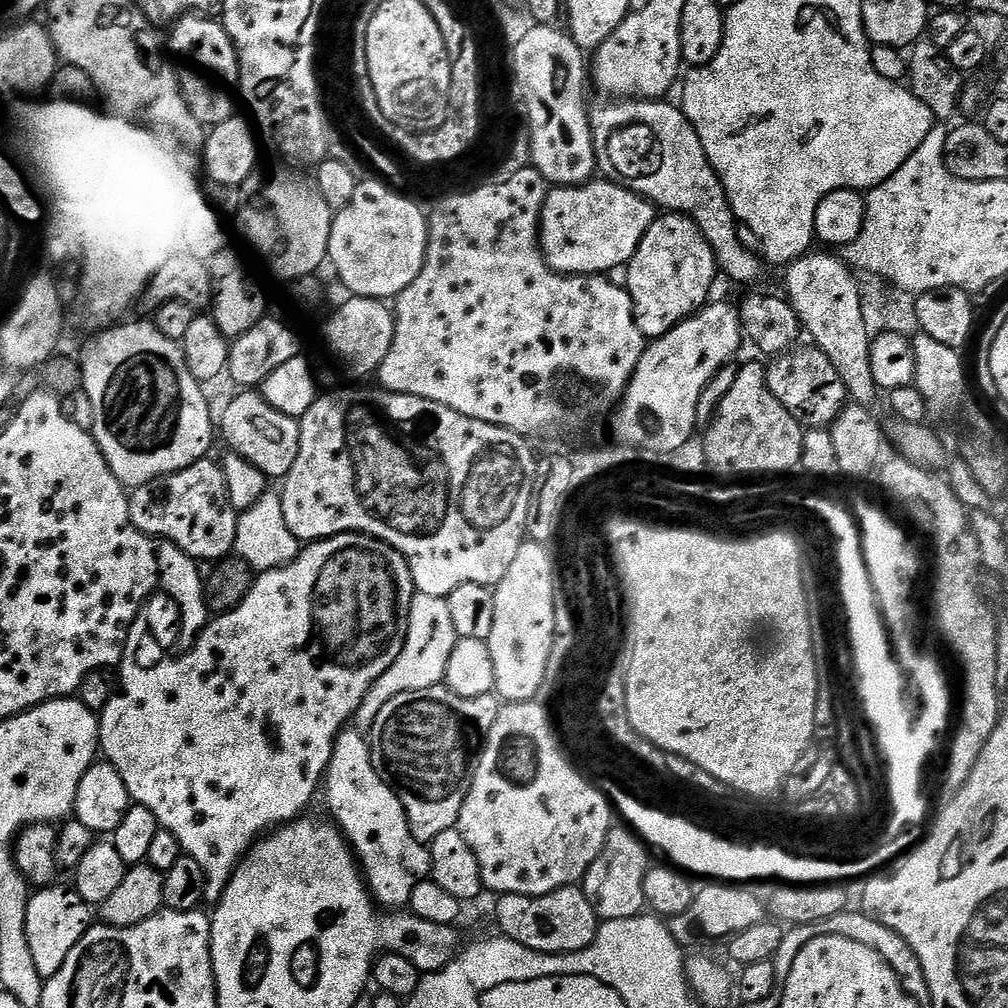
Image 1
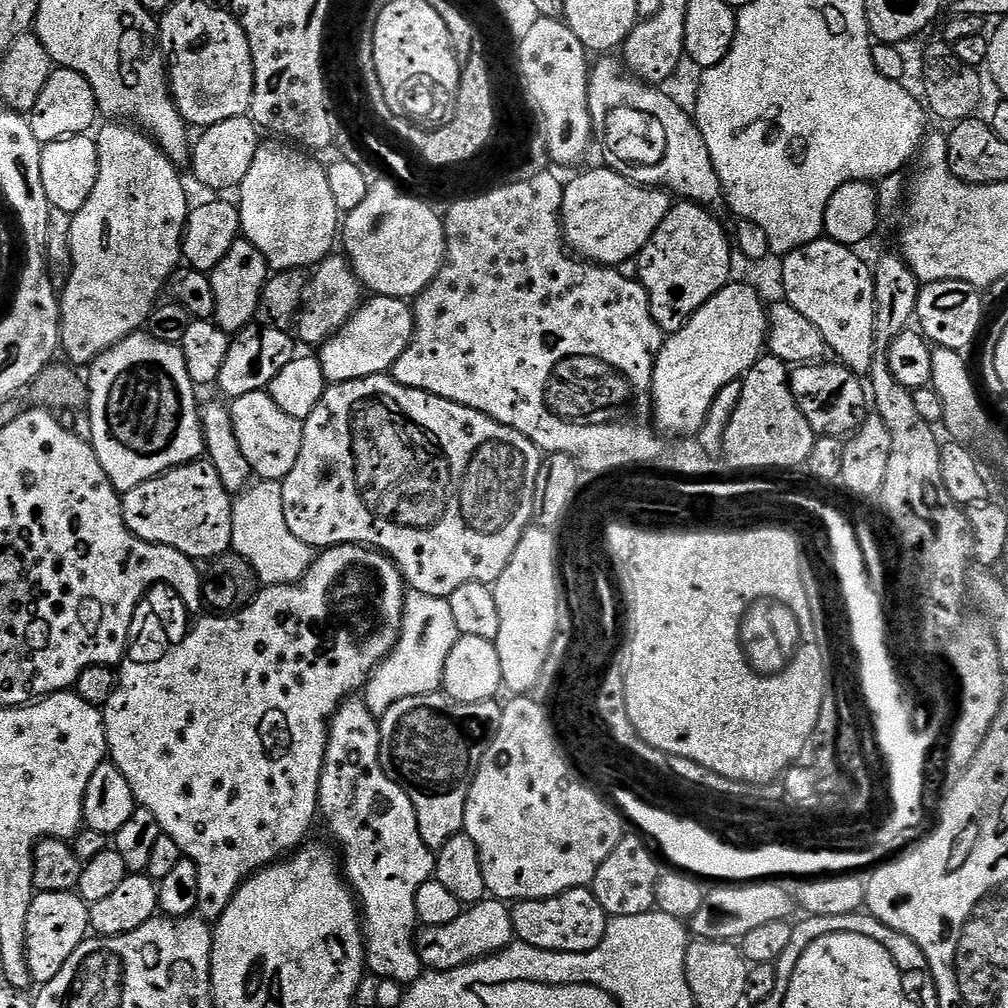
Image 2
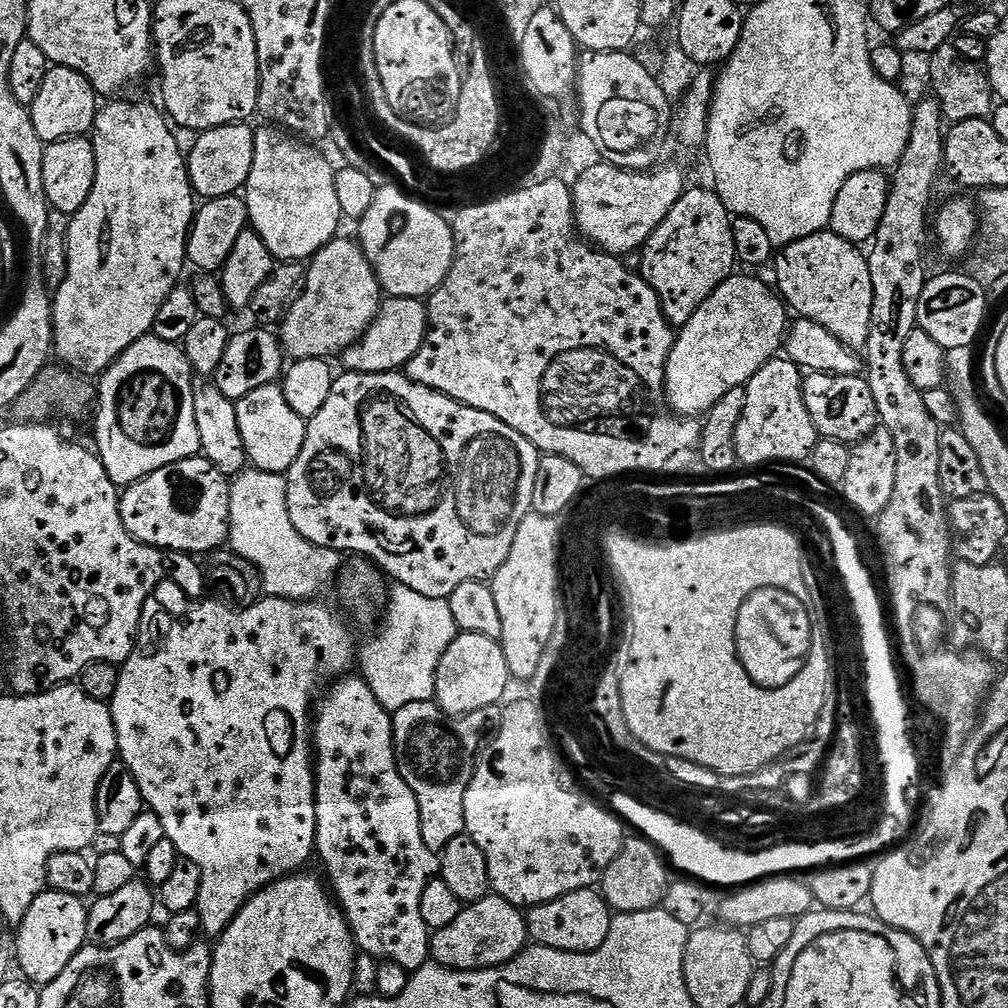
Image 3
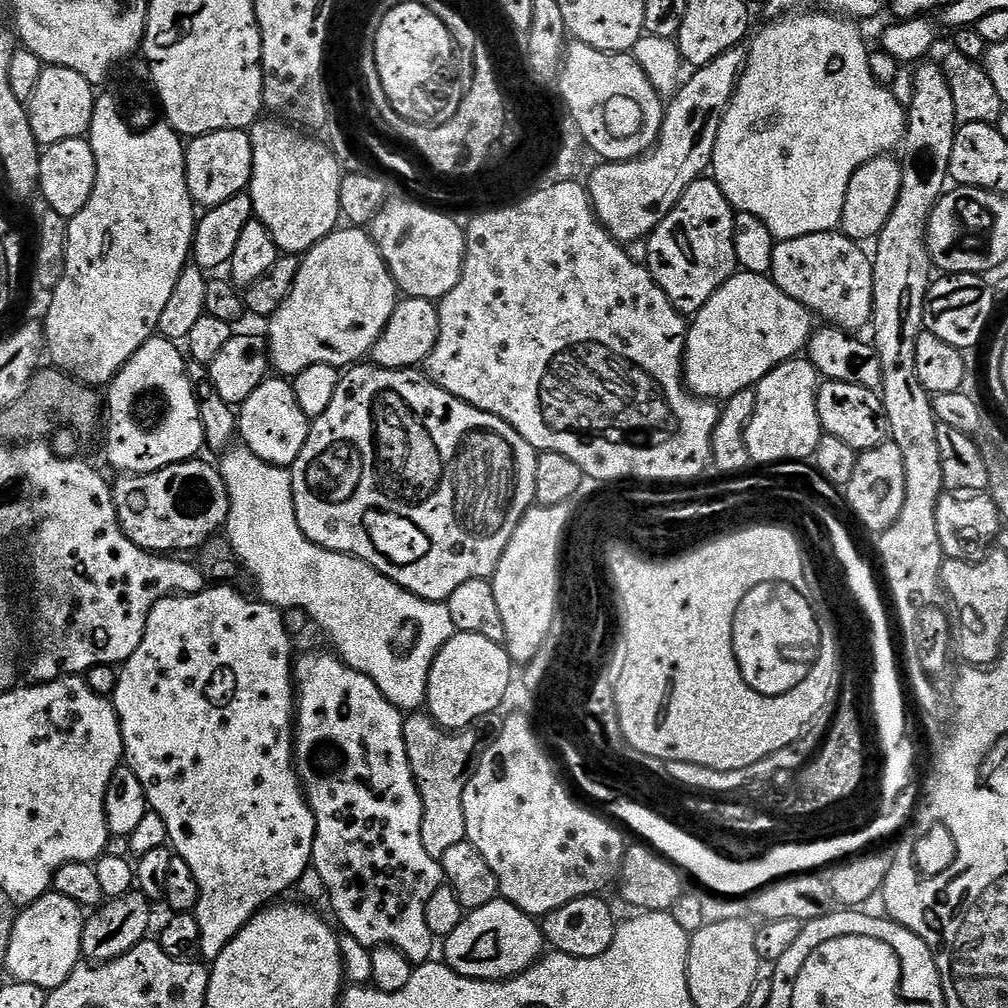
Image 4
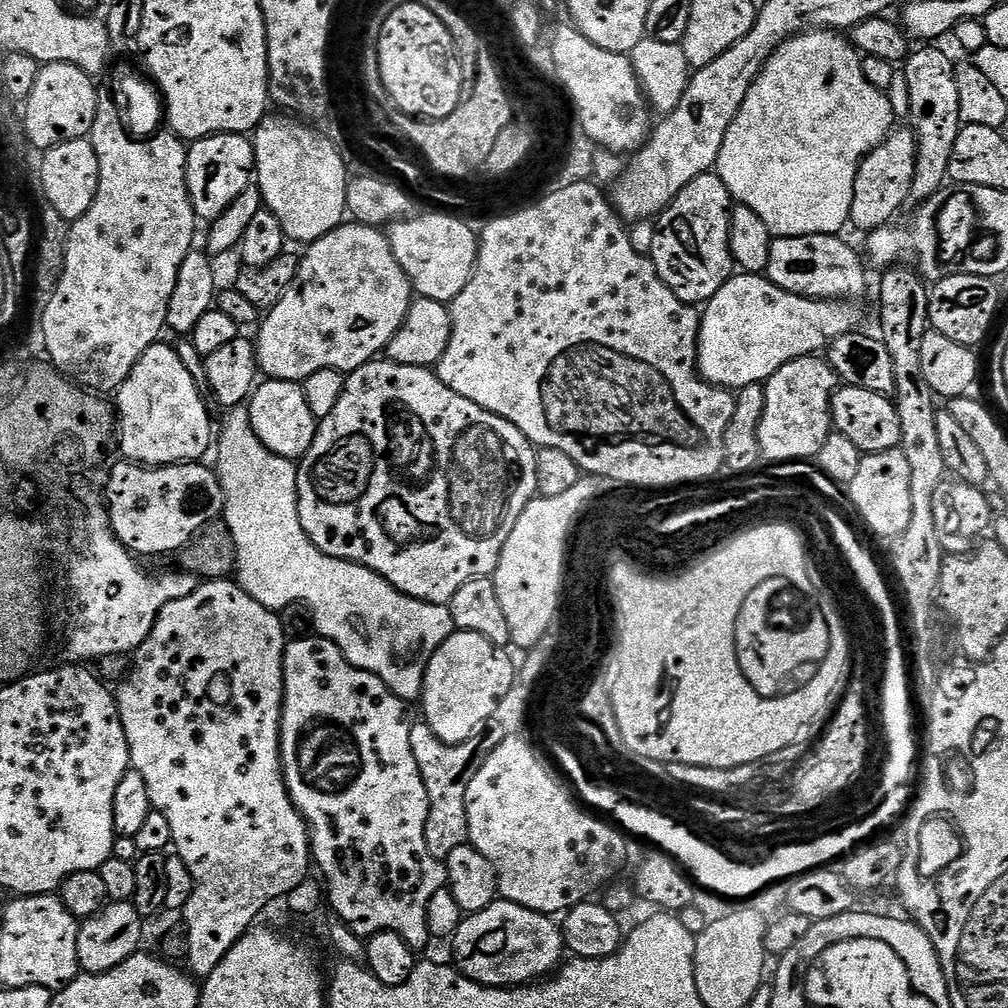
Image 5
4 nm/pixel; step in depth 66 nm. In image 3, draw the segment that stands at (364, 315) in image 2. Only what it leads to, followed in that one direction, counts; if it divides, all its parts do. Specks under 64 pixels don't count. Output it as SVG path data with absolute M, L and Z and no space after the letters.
M392 298L381 307L374 322L362 334L357 344L352 344L342 354L344 368L349 372L378 374L403 369L418 354L428 333L428 310L420 298Z

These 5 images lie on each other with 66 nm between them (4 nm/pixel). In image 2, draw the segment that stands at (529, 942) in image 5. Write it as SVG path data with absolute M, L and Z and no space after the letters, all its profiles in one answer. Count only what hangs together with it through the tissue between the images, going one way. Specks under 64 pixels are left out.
M485 898L479 904L465 907L459 920L450 922L450 926L424 928L416 937L416 952L425 969L434 972L449 972L461 968L475 960L493 956L513 943L512 913L505 901Z

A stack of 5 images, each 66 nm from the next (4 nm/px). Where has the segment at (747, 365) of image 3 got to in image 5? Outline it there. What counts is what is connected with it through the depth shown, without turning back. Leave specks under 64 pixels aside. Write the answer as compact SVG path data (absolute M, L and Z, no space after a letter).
M733 274L722 290L703 305L700 317L700 341L696 351L696 366L701 376L717 388L739 390L751 384L764 384L786 362L803 356L823 353L842 334L850 334L861 327L859 303L852 300L811 300L782 290L764 274Z

